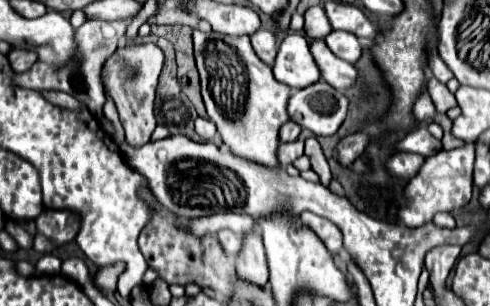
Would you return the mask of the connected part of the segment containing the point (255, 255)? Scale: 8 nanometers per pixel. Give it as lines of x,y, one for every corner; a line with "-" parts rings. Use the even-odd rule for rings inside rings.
253,230
253,234
245,234
245,250
241,250
241,254
237,256
237,276
247,284
267,288
269,272
259,230

